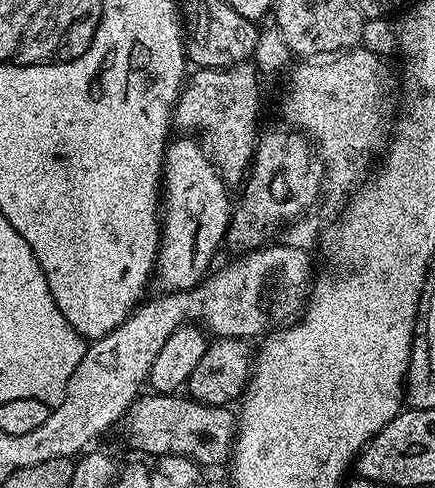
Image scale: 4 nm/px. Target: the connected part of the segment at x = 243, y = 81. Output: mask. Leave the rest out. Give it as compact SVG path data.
M251 63L233 65L230 69L196 68L186 78L179 100L175 103L174 128L197 135L214 161L220 177L227 183L242 182L255 155L255 124L259 121L259 80L260 74Z

